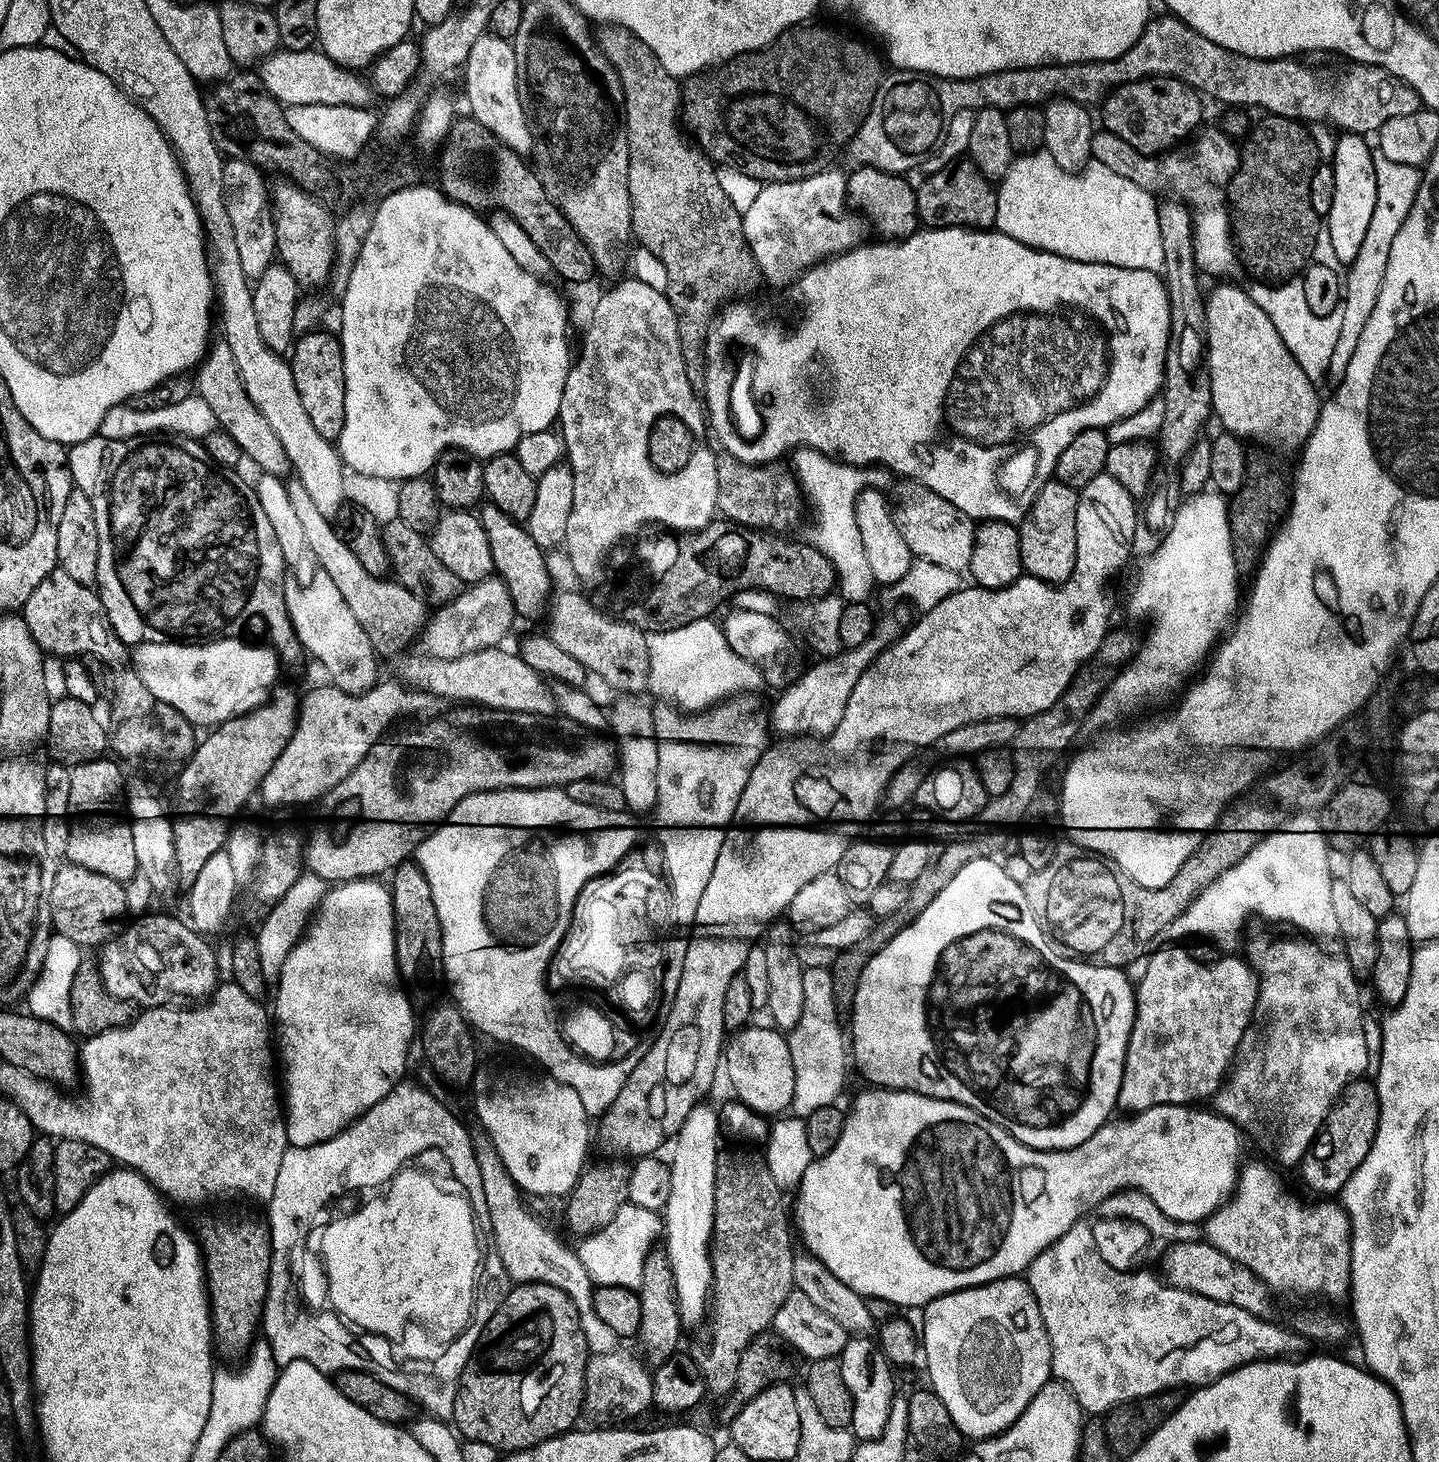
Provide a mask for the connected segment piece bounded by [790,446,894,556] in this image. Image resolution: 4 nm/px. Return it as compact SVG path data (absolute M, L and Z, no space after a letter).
M800 446L792 453L793 475L814 508L815 518L810 528L809 543L815 545L820 552L837 555L837 550L859 547L859 532L855 514L855 502L860 493L867 487L886 488L893 481L893 473L880 465L855 466L838 461L816 451L814 448Z

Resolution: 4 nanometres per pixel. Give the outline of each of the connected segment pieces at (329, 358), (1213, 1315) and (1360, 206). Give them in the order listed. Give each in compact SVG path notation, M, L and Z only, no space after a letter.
M320 331L305 332L293 343L290 349L290 363L298 398L302 398L302 407L310 417L314 430L318 430L322 438L336 442L340 439L346 418L344 359L339 339L333 333L331 336L328 332Z
M1087 1223L1075 1224L1070 1231L1062 1234L1042 1254L1033 1258L1032 1263L1026 1269L1028 1289L1032 1297L1036 1299L1040 1317L1044 1323L1044 1330L1048 1335L1050 1350L1052 1351L1052 1376L1061 1384L1065 1384L1074 1394L1081 1409L1088 1414L1107 1414L1118 1404L1125 1404L1128 1400L1141 1400L1143 1396L1154 1396L1163 1394L1169 1390L1183 1389L1183 1384L1191 1386L1203 1386L1211 1384L1213 1380L1224 1376L1235 1368L1241 1368L1243 1364L1251 1364L1253 1360L1275 1360L1277 1358L1296 1358L1307 1353L1310 1347L1308 1337L1300 1335L1291 1327L1279 1328L1271 1324L1271 1319L1251 1316L1246 1310L1242 1310L1233 1304L1226 1302L1214 1302L1210 1298L1202 1298L1202 1294L1187 1292L1181 1288L1172 1288L1159 1279L1157 1284L1144 1284L1144 1278L1148 1274L1144 1270L1120 1271L1112 1269L1099 1257L1092 1244L1092 1229Z
M1341 133L1336 139L1330 163L1334 170L1334 199L1326 218L1326 240L1330 242L1335 258L1343 266L1350 266L1358 256L1358 247L1366 238L1366 231L1377 205L1377 170L1375 153L1370 150L1361 133Z

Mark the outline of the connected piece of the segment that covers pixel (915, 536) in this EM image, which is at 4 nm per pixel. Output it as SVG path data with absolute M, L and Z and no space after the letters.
M900 478L891 485L890 504L894 509L896 524L912 551L913 557L934 562L947 570L963 573L974 550L976 524L954 502L946 502L934 490L928 489L917 480Z

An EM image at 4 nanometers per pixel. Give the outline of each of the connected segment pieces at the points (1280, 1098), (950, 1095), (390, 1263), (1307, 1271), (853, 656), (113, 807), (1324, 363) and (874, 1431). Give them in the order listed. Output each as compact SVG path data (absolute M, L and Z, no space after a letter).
M1260 936L1257 940L1252 940L1248 944L1248 954L1246 953L1246 960L1248 964L1255 969L1256 975L1259 977L1259 992L1257 994L1257 1002L1256 1002L1256 1010L1252 1016L1251 1027L1249 1027L1244 1034L1243 1039L1240 1042L1240 1047L1238 1051L1238 1055L1235 1059L1234 1067L1231 1069L1230 1075L1227 1077L1226 1083L1218 1092L1216 1092L1214 1096L1214 1105L1215 1111L1219 1113L1221 1116L1225 1116L1227 1120L1233 1120L1236 1123L1236 1127L1240 1129L1241 1133L1253 1136L1256 1140L1261 1140L1262 1143L1265 1144L1266 1147L1272 1148L1272 1152L1277 1156L1278 1159L1281 1160L1284 1164L1292 1164L1292 1166L1299 1165L1300 1161L1304 1159L1304 1155L1308 1152L1308 1148L1312 1145L1312 1141L1316 1139L1317 1136L1321 1135L1322 1129L1324 1127L1324 1121L1328 1119L1328 1112L1332 1109L1332 1105L1336 1103L1337 1100L1340 1099L1340 1093L1344 1091L1344 1088L1351 1082L1351 1080L1363 1077L1365 1075L1364 1072L1368 1068L1368 1061L1370 1061L1370 1055L1367 1050L1367 1038L1364 1033L1363 1022L1366 1015L1366 1009L1360 1005L1360 984L1358 981L1358 974L1352 969L1350 966L1350 962L1348 961L1348 957L1343 954L1337 954L1335 956L1332 952L1323 952L1322 949L1319 948L1319 943L1313 942L1308 938L1300 938L1304 940L1267 940L1266 937Z
M992 858L966 862L966 866L962 866L962 870L954 874L954 878L950 878L949 884L942 889L942 894L938 894L938 898L934 898L934 902L930 902L930 906L926 906L922 914L909 920L898 934L894 934L885 948L877 948L870 958L858 982L856 1001L850 1017L850 1052L854 1057L855 1067L857 1064L861 1074L873 1085L921 1092L923 1096L933 1096L935 1100L952 1100L956 1104L973 1108L978 1114L990 1118L990 1122L1002 1126L1027 1148L1062 1152L1066 1148L1082 1146L1082 1142L1089 1140L1103 1124L1109 1123L1113 1115L1111 1112L1117 1111L1116 1100L1119 1087L1122 1086L1127 1046L1135 1024L1136 989L1133 981L1128 981L1128 972L1124 968L1086 964L1063 951L1056 952L1055 947L1057 945L1050 939L1042 920L1035 916L1026 902L1024 885L1014 882L1014 878L1006 874L1003 863L995 864Z
M403 1167L389 1181L388 1188L382 1196L370 1199L358 1211L352 1212L338 1220L330 1221L323 1225L320 1233L320 1247L318 1254L324 1264L325 1285L328 1284L326 1300L331 1304L333 1311L341 1311L347 1322L353 1323L357 1329L370 1330L394 1342L395 1354L404 1360L434 1360L437 1361L451 1341L463 1330L472 1317L474 1305L475 1278L479 1268L480 1254L474 1238L474 1221L472 1207L467 1197L461 1193L444 1190L430 1175L416 1169Z
M1248 1164L1241 1167L1237 1178L1236 1187L1231 1196L1203 1221L1203 1239L1212 1244L1222 1254L1229 1256L1234 1262L1249 1268L1259 1280L1264 1283L1273 1293L1289 1292L1292 1296L1333 1296L1334 1299L1340 1300L1349 1295L1350 1292L1350 1228L1346 1223L1346 1213L1339 1203L1334 1203L1331 1199L1320 1198L1317 1204L1307 1204L1304 1200L1299 1200L1296 1196L1280 1196L1280 1176L1268 1164Z
M881 619L872 631L872 636L862 642L862 646L844 648L834 657L817 659L817 664L809 666L808 670L801 674L779 693L776 705L770 711L770 724L776 728L784 738L800 738L805 734L811 734L816 738L827 738L841 727L844 720L844 711L848 700L852 696L854 686L858 678L870 667L876 657L884 651L888 645L898 639L896 624L892 620Z
M105 758L85 759L80 763L71 765L70 774L70 806L68 814L68 845L64 856L71 863L86 866L86 870L94 870L98 874L106 874L106 878L114 878L127 882L138 871L136 855L134 854L134 834L129 817L126 815L126 775L115 764L117 761L104 760Z
M1300 278L1283 281L1279 286L1273 286L1266 282L1256 282L1251 286L1248 293L1252 301L1262 307L1267 317L1274 323L1279 336L1286 344L1287 349L1294 354L1295 360L1306 372L1306 376L1312 383L1324 382L1331 355L1334 354L1335 343L1338 342L1339 330L1342 327L1344 304L1340 303L1328 316L1314 314L1310 310L1310 306L1307 305L1304 281Z
M853 1335L841 1350L838 1359L842 1382L846 1382L846 1390L850 1390L852 1399L852 1435L860 1442L880 1439L880 1433L888 1421L890 1406L897 1395L896 1384L892 1381L893 1365L882 1355L877 1341L868 1336Z

